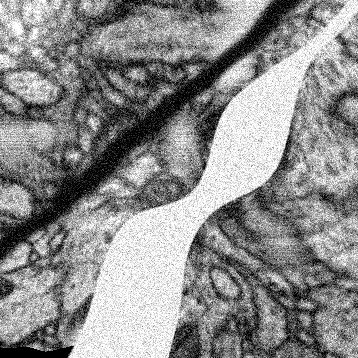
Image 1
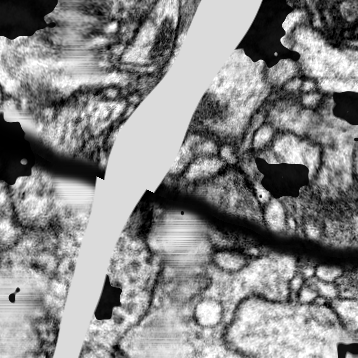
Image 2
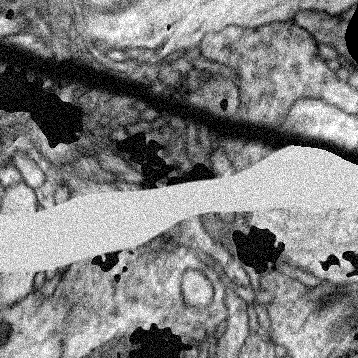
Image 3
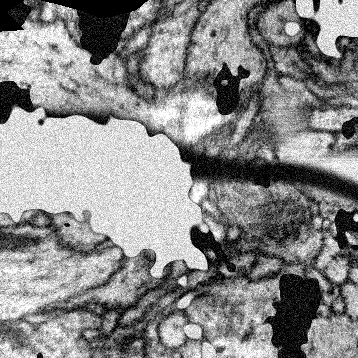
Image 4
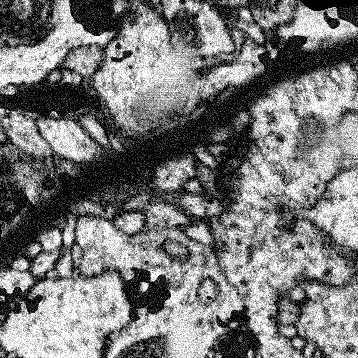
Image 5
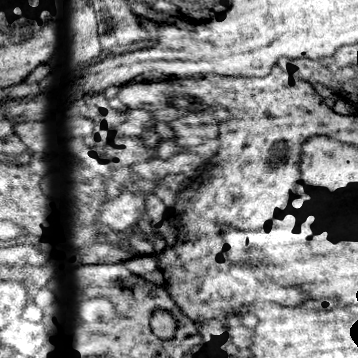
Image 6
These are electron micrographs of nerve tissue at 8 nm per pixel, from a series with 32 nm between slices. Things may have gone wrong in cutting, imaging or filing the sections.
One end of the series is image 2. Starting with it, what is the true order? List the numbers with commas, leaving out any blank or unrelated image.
2, 5, 6, 4, 3, 1

